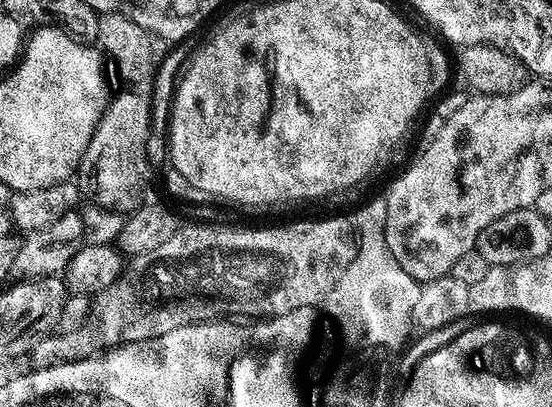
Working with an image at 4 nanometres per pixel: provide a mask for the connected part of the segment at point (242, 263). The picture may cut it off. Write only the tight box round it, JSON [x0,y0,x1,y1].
[30,216,356,370]

